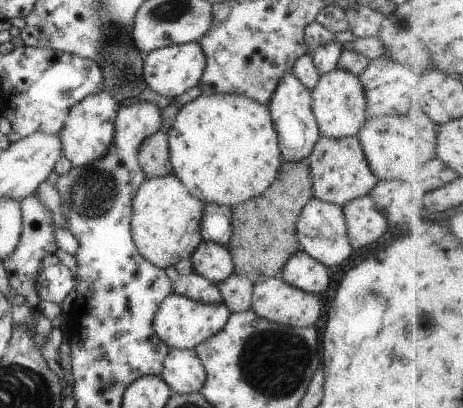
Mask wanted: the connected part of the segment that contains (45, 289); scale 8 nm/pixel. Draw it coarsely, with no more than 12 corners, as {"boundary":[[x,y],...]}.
{"boundary":[[60,262],[40,271],[41,300],[59,305],[74,286]]}

